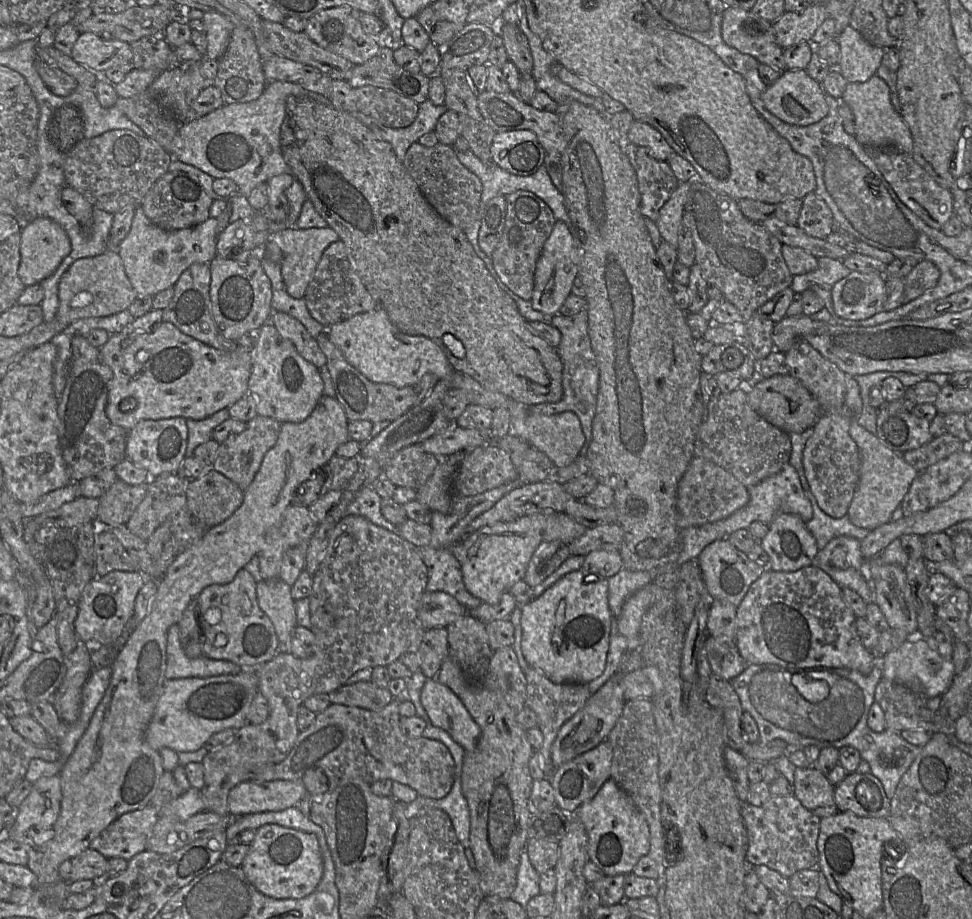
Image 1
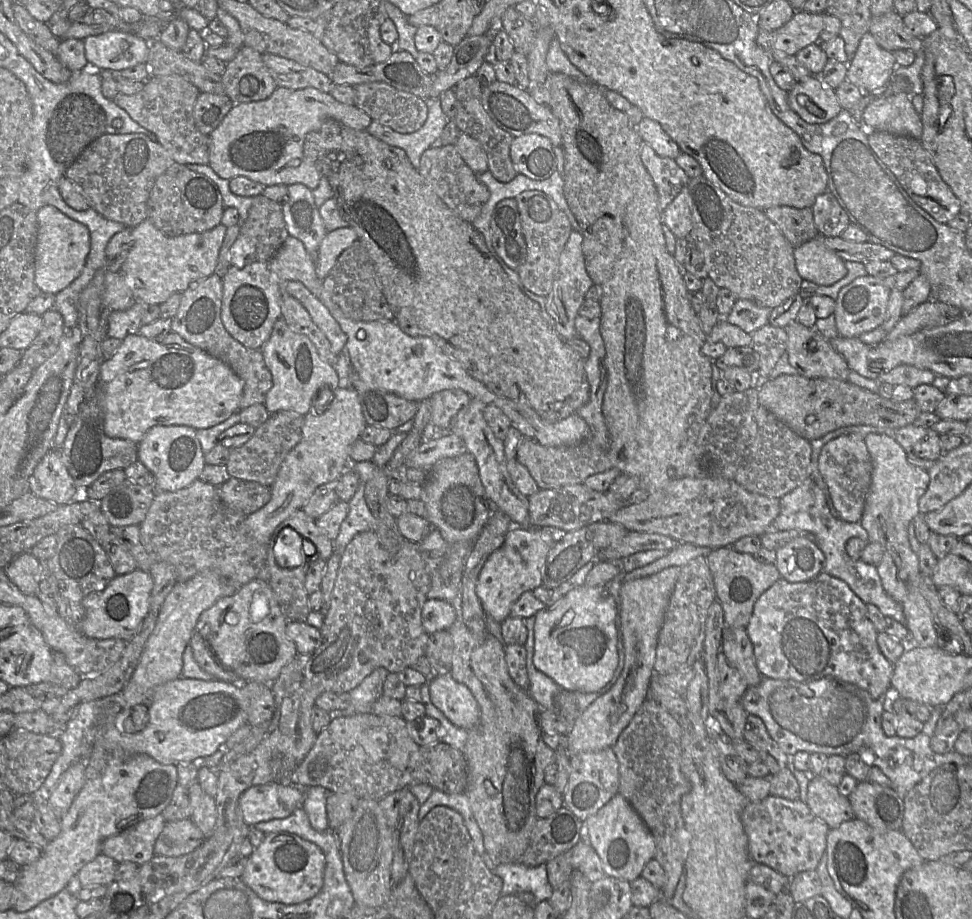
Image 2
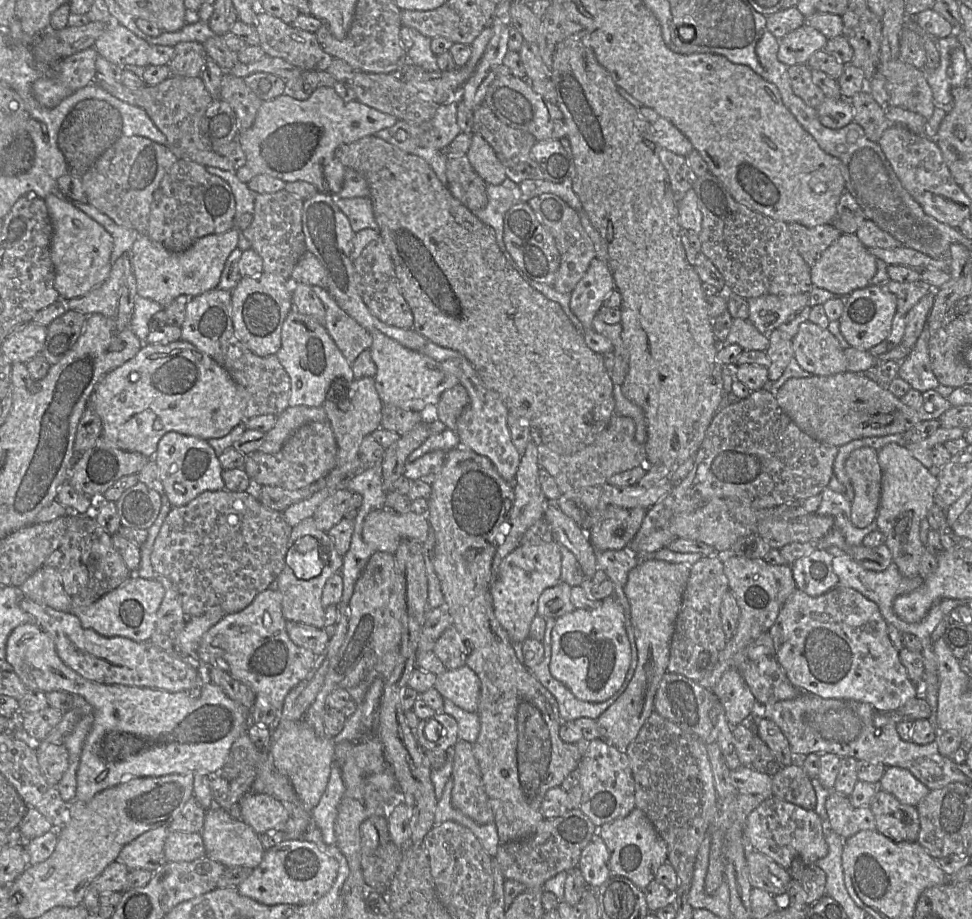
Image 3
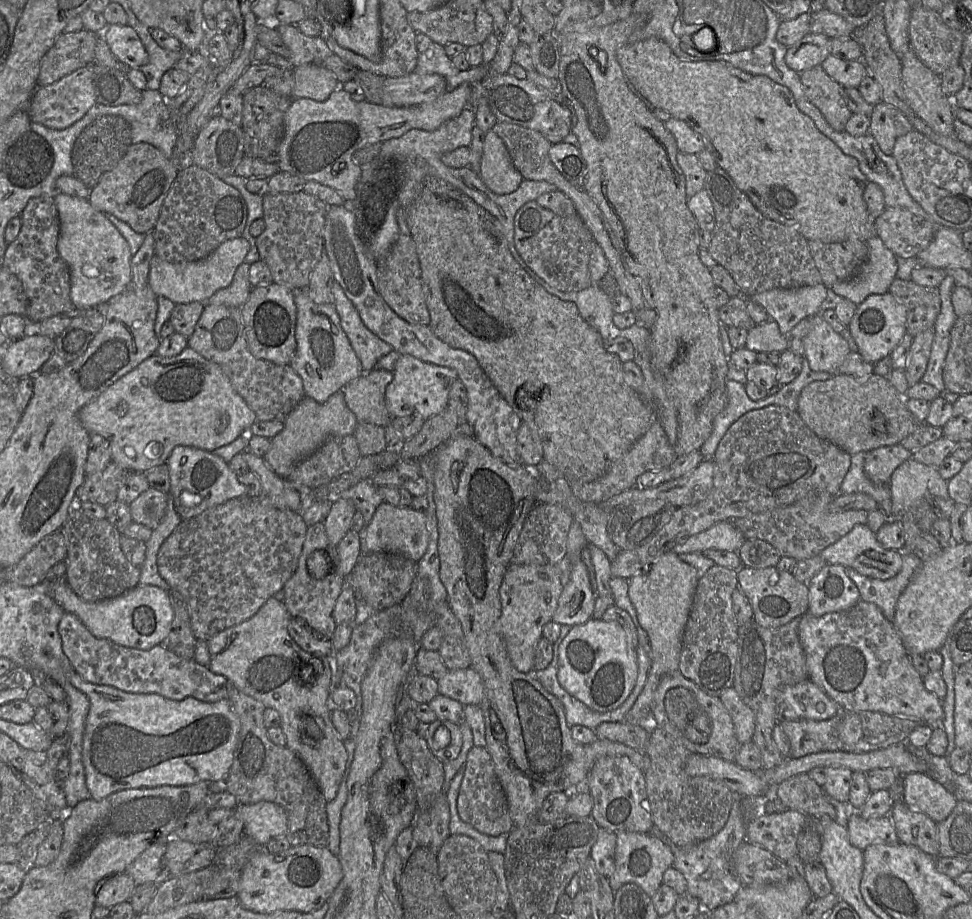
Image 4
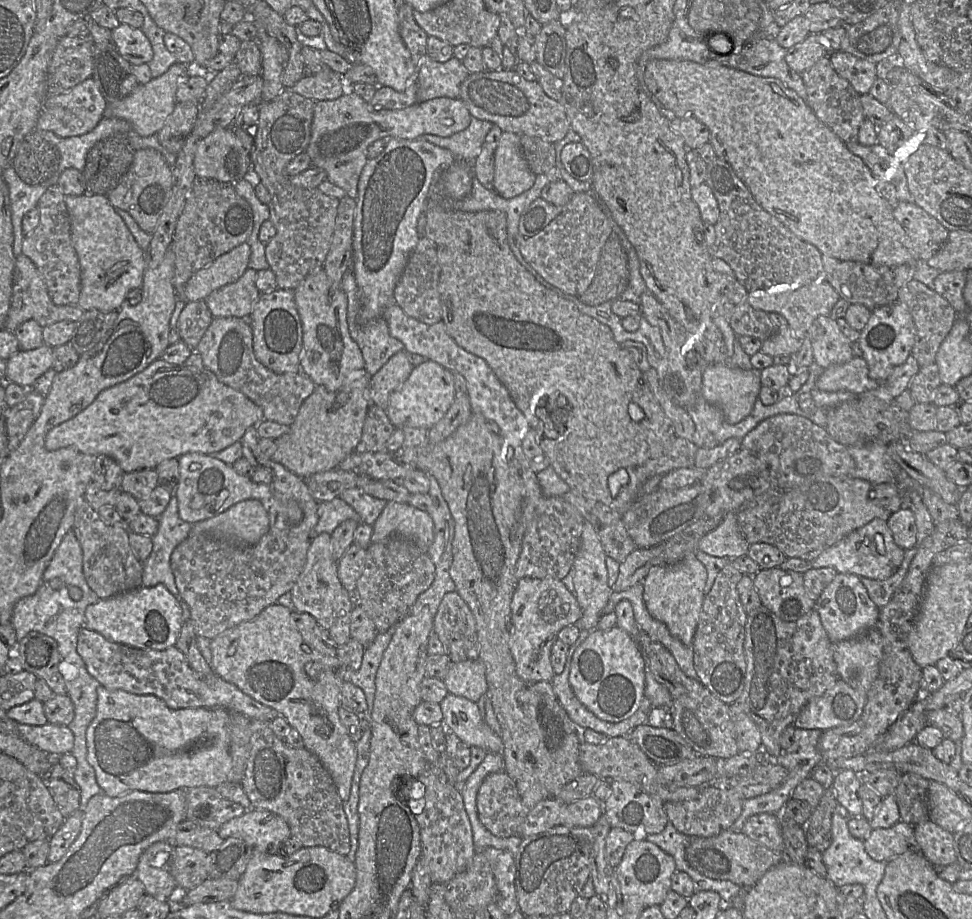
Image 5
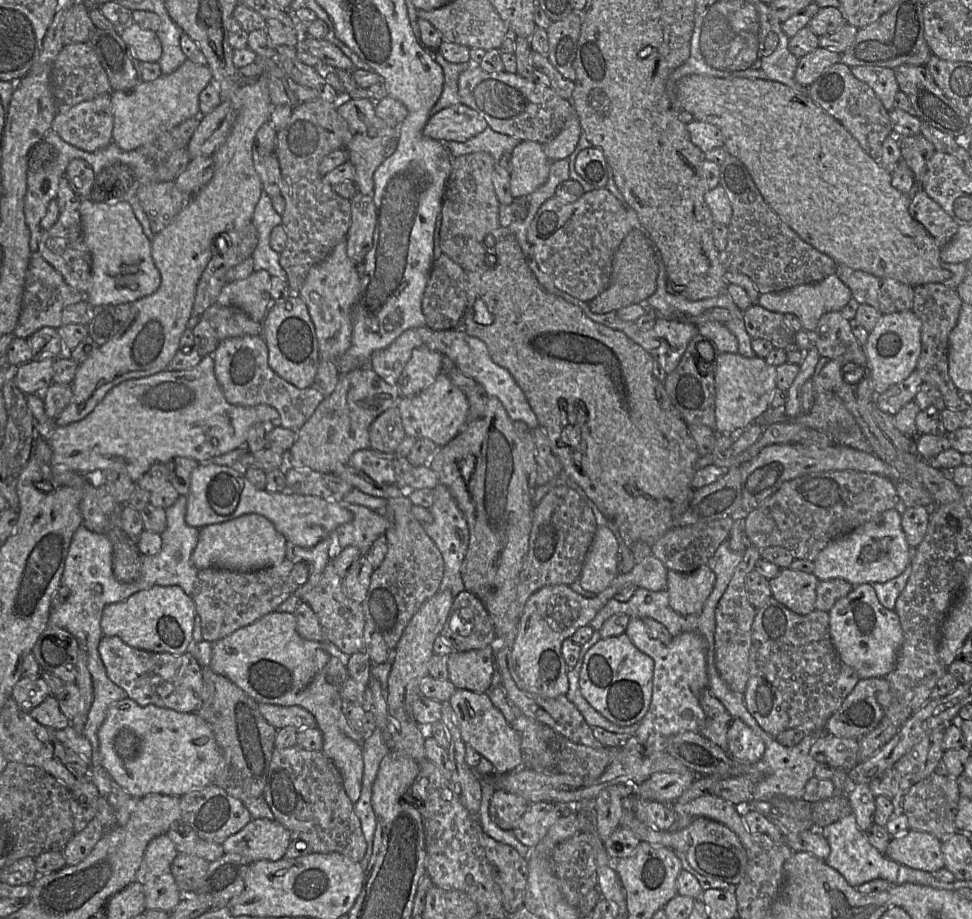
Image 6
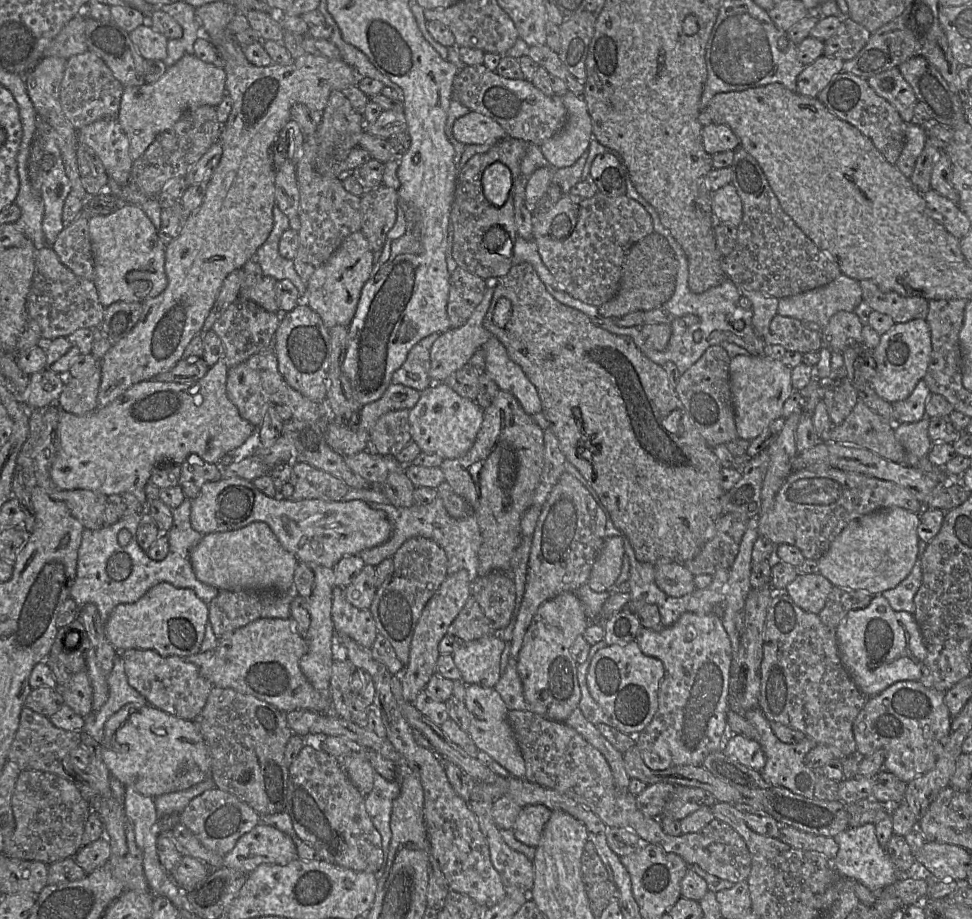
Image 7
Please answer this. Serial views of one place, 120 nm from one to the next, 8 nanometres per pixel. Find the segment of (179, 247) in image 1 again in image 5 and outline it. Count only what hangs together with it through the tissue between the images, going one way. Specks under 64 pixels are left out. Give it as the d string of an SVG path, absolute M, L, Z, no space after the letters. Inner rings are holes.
M247 243L219 256L185 283L185 299L189 302L205 301L215 290L236 282L247 270L250 256L251 247Z

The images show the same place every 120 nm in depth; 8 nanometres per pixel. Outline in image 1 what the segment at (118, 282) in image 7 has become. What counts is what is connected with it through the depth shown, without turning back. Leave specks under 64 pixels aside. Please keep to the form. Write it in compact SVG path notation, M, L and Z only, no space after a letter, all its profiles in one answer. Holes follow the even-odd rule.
M46 217L33 219L21 231L20 263L18 268L20 280L25 286L39 284L54 274L70 251L70 239L67 232L59 224Z

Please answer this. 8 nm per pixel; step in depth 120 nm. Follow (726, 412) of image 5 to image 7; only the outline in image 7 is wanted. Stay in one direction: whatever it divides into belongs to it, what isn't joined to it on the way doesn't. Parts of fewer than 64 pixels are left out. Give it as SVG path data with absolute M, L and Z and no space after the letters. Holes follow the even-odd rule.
M737 355L729 366L730 389L738 436L752 440L783 416L783 405L794 391L792 368L768 356Z

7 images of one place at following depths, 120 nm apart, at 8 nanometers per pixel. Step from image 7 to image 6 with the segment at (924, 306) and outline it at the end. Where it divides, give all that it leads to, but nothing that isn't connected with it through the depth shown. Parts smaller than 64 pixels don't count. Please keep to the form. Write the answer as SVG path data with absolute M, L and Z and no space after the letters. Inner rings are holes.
M837 264L835 274L849 287L855 300L874 307L882 314L912 309L914 289L910 285L856 270L844 264Z

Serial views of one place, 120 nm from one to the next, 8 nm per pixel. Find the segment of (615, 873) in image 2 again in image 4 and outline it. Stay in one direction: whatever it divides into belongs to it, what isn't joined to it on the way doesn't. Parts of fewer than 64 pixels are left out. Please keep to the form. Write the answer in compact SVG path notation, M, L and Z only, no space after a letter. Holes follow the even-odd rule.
M615 832L617 836L615 870L609 878L612 890L615 892L626 883L634 883L640 886L649 897L653 897L663 884L664 872L673 866L674 855L670 847L650 832Z

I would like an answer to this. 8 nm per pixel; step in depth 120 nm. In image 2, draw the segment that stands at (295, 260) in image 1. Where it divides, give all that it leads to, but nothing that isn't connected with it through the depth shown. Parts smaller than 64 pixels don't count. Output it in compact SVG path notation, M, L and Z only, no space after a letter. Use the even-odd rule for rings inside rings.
M350 227L328 231L320 243L316 259L316 274L324 279L336 263L338 256L357 240L357 234Z

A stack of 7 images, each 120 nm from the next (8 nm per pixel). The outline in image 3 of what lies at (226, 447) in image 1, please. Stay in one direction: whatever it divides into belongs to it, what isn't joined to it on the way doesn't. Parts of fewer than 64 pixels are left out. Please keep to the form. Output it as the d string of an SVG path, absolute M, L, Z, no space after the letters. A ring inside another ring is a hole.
M311 422L300 427L275 454L255 451L245 456L244 470L258 485L301 489L324 479L335 467L337 443L331 425Z

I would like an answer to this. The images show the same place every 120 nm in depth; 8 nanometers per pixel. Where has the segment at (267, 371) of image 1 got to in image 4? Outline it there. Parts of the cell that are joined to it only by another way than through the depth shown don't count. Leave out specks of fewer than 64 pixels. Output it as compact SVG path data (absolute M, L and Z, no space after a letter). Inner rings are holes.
M307 288L293 291L297 310L297 346L289 365L301 377L305 396L324 403L334 393L360 377L364 373L363 367L341 327L335 305L315 303Z

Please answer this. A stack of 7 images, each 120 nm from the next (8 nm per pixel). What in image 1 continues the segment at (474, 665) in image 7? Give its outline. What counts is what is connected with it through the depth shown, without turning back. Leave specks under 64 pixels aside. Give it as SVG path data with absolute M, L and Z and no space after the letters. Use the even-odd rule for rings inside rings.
M434 678L427 679L421 703L432 724L445 730L466 752L477 747L481 729L450 688Z

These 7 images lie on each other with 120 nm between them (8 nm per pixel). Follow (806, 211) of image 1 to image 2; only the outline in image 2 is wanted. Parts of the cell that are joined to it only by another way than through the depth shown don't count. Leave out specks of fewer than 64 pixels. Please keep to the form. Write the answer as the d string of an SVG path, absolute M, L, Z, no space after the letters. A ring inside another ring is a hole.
M829 192L817 196L811 210L819 234L826 237L840 237L851 224L847 213Z

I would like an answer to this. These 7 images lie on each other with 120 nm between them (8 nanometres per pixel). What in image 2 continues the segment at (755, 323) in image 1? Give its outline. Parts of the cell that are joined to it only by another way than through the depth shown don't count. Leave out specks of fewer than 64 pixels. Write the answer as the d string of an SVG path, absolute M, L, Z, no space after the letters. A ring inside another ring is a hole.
M762 326L751 333L753 348L760 357L759 373L768 375L777 364L780 357L786 353L787 332L782 327Z

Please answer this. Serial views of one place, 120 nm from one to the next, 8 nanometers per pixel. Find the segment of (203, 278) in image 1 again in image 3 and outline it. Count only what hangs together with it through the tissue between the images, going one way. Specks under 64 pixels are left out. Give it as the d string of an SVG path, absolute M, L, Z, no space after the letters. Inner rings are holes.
M213 289L192 297L186 305L181 339L194 345L221 365L245 398L243 423L253 417L279 416L289 407L291 380L275 355L260 357L251 352L235 335L232 321L231 292Z

